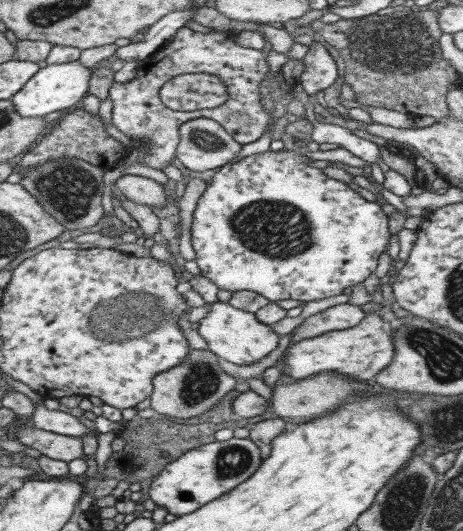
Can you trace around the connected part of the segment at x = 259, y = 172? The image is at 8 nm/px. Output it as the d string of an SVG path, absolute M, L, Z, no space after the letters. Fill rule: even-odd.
M269 150L244 157L235 163L225 164L211 176L212 180L208 182L207 189L202 193L193 212L190 241L196 251L195 261L200 267L201 274L209 278L220 290L229 290L230 292L251 290L274 303L277 300L290 299L307 302L338 296L346 288L352 289L353 286L360 282L363 283L370 275L374 274L380 254L387 250L392 236L388 231L388 215L382 211L382 207L378 203L364 199L360 193L348 187L346 183L324 175L322 170L306 165L304 161L308 162L310 159L298 155L298 151Z

